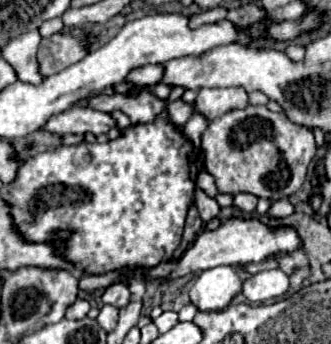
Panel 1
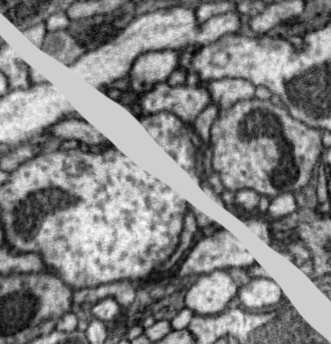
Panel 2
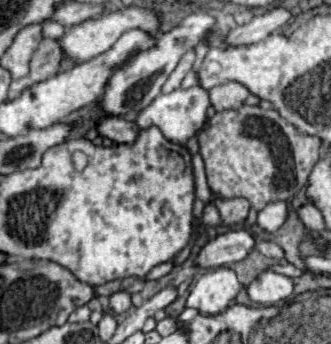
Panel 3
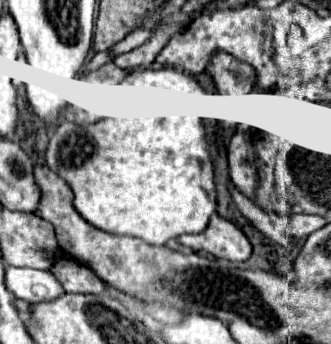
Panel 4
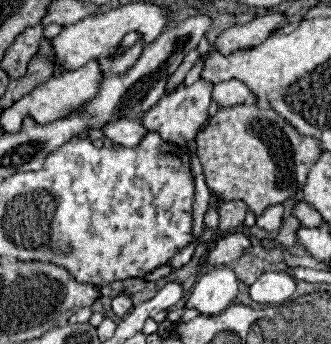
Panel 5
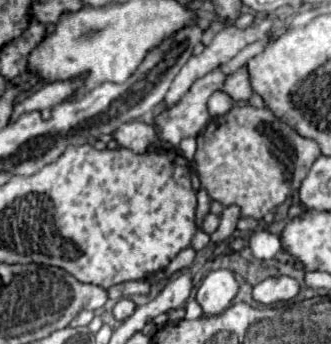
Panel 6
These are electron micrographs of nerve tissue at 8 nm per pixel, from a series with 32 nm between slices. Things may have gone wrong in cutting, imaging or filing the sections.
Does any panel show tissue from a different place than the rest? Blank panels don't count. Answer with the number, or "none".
4

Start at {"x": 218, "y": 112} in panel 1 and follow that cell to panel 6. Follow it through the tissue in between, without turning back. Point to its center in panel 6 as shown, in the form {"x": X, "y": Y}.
{"x": 239, "y": 88}

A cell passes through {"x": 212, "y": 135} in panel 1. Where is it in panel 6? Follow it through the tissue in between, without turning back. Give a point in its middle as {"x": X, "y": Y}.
{"x": 250, "y": 160}

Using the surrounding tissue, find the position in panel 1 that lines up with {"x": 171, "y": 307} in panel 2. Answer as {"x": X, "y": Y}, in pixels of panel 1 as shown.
{"x": 177, "y": 301}

